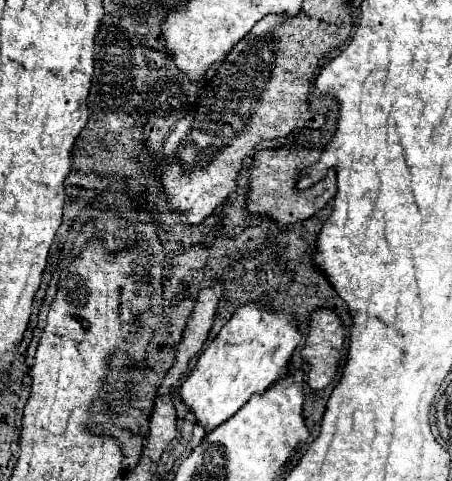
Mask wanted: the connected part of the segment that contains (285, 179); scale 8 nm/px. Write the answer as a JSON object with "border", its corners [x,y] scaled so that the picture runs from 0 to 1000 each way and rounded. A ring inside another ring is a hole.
{"border":[[[633,306],[633,310],[597,310],[597,314],[571,314],[562,322],[544,397],[544,435],[562,447],[588,447],[611,468],[642,468],[673,455],[686,455],[699,447],[735,410],[739,410],[739,368],[721,368],[695,389],[681,389],[677,397],[659,397],[650,380],[664,368],[664,356],[673,356],[686,339],[704,331],[704,310],[664,310],[664,306]],[[735,372],[735,385],[726,376]]]}

